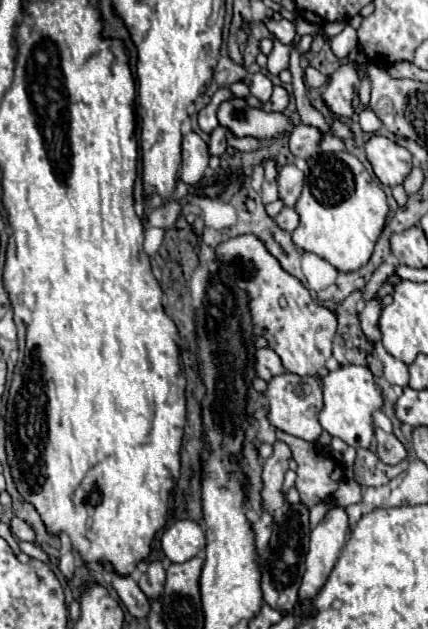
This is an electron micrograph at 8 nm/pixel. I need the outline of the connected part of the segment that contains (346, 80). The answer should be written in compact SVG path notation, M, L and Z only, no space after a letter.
M353 62L343 64L327 82L323 90L323 102L327 108L339 116L339 118L351 118L353 116L353 94L355 84L359 84L359 76Z

